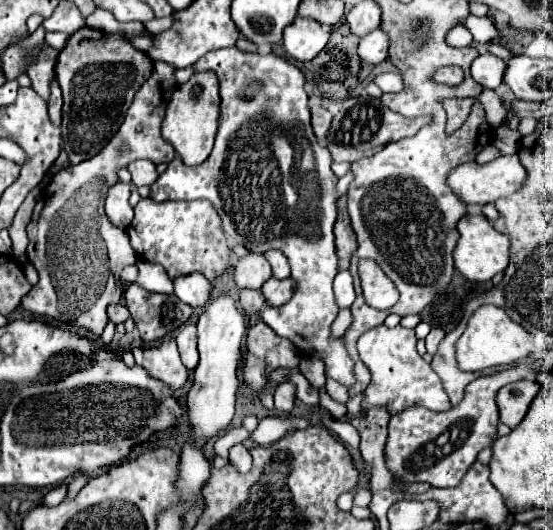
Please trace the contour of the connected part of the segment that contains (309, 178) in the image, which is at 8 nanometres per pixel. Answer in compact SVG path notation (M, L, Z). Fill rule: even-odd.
M225 47L209 51L195 63L199 71L215 71L221 83L221 109L219 109L219 131L215 135L215 145L211 155L195 167L185 165L175 157L167 171L151 185L149 199L155 203L161 201L193 201L207 199L219 211L223 221L223 231L235 243L247 247L255 253L265 253L269 249L279 249L291 265L291 277L297 281L297 289L289 303L283 307L265 307L261 319L281 337L291 339L303 355L319 355L325 361L325 371L329 377L337 379L345 387L353 385L353 361L347 355L341 339L331 337L331 323L337 317L339 309L333 297L333 277L337 275L337 255L333 243L333 223L337 217L337 177L331 171L331 153L321 147L313 135L307 107L307 93L303 89L303 73L277 55L257 55L245 53L237 47ZM261 81L261 87L251 99L241 97L241 91L249 83Z

